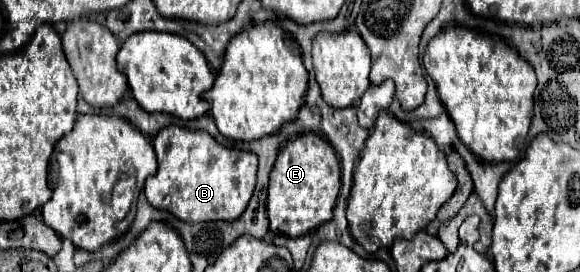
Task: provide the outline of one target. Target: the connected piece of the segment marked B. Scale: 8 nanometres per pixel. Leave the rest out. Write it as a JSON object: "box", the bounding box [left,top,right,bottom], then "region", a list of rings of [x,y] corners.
{"box":[144,125,258,221],"region":[[[178,125],[164,127],[152,141],[158,157],[158,173],[146,179],[144,193],[152,207],[170,211],[182,221],[234,221],[238,219],[256,185],[258,157],[252,151],[228,149],[204,131],[190,131]]]}

